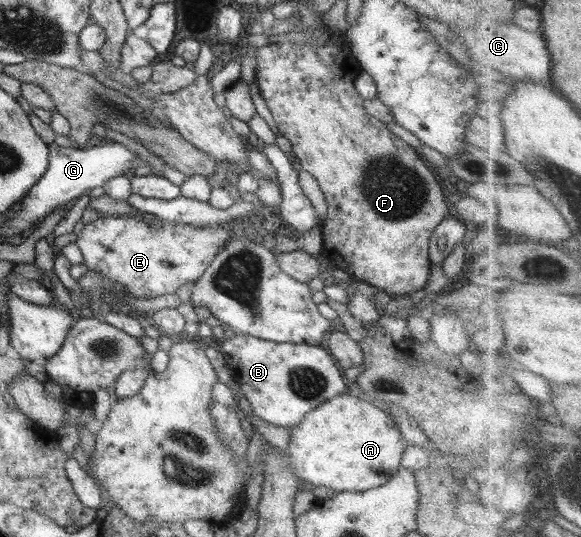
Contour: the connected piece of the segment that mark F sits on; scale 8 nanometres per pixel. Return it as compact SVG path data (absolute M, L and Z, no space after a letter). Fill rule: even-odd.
M318 22L310 26L308 32L314 41L298 44L296 42L276 42L268 43L256 50L256 75L255 83L258 85L260 96L268 106L272 118L278 127L278 134L288 138L292 144L292 152L300 160L301 168L307 170L319 183L322 192L325 194L326 203L328 203L328 214L322 222L322 236L324 236L323 255L327 257L336 268L348 273L350 277L356 280L362 280L370 286L374 286L379 291L384 291L392 296L412 295L417 291L423 290L430 278L431 262L429 259L429 241L437 228L447 217L449 217L450 208L446 203L446 196L442 193L442 188L436 180L432 170L424 164L417 149L408 145L403 139L394 135L385 122L374 118L366 112L364 108L365 98L356 91L354 87L354 78L362 72L362 65L352 57L350 45L344 34L337 35L330 33L326 25Z

